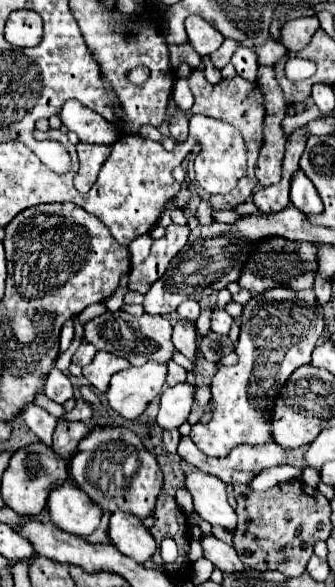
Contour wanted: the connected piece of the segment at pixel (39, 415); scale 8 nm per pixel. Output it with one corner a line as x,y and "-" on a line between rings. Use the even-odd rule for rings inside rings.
28,405
22,413
22,419
26,421
26,425
38,435
38,439
46,445
52,443
52,431
58,423
56,417
52,417
48,411
44,411
38,405

